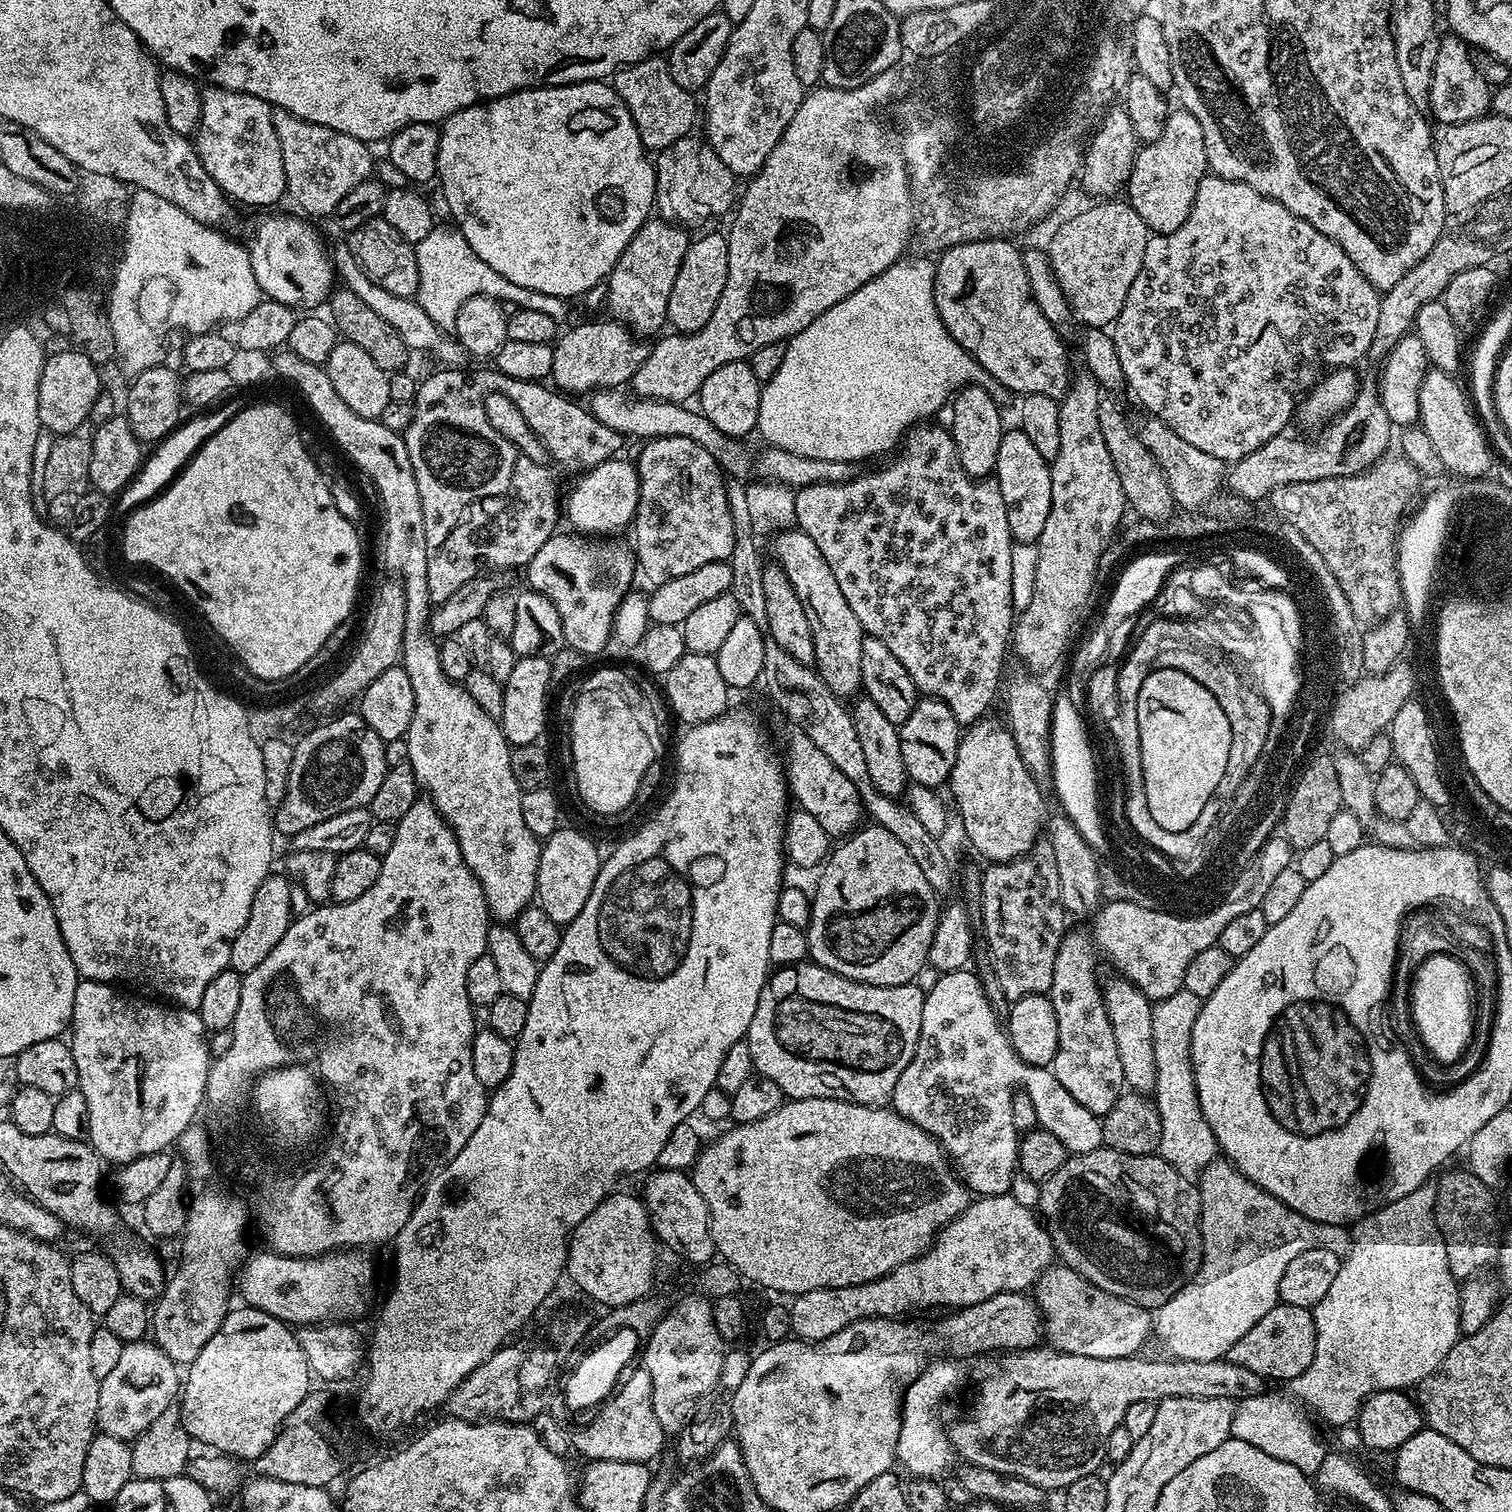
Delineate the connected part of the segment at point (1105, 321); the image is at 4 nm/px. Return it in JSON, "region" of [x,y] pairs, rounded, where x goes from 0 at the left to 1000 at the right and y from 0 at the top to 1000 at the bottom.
{"region":[[[733,131],[723,135],[723,138],[700,149],[702,151],[692,162],[692,167],[711,211],[715,215],[730,218],[737,214],[745,194],[747,194],[747,189],[755,179],[755,168],[758,168],[761,154],[758,147],[743,132]]]}

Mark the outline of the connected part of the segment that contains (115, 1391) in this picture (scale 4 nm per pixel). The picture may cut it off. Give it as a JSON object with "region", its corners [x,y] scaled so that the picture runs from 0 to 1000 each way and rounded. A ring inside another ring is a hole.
{"region":[[[98,885],[83,889],[75,906],[73,906],[73,909],[66,913],[63,936],[65,946],[68,949],[87,954],[94,949],[99,940],[112,931],[120,921],[120,905],[104,889]]]}

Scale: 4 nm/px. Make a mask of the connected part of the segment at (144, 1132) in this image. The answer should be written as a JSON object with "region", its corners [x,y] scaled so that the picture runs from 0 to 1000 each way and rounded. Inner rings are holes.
{"region":[[[51,647],[49,655],[49,668],[48,669],[48,676],[46,678],[46,692],[49,697],[49,705],[52,705],[52,721],[57,726],[57,731],[60,733],[60,747],[58,755],[66,765],[67,768],[74,769],[74,771],[85,770],[89,766],[94,766],[97,763],[107,762],[114,759],[118,755],[120,750],[124,746],[128,745],[130,735],[136,728],[136,723],[139,716],[138,712],[138,685],[132,669],[126,667],[114,665],[111,663],[104,663],[101,661],[89,661],[87,659],[81,659],[79,653],[73,651],[68,651],[64,648]]]}

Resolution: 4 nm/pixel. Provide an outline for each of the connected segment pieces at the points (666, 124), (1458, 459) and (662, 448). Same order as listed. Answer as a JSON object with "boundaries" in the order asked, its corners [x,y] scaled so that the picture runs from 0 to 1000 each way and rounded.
{"boundaries":[[[[432,36],[421,42],[415,42],[404,51],[403,55],[414,73],[417,73],[417,78],[419,78],[419,83],[422,83],[423,93],[429,101],[438,101],[453,92],[460,82],[461,84],[461,64],[446,54],[446,49],[443,49],[443,44],[438,36]]],[[[945,243],[938,258],[939,269],[938,280],[943,287],[946,287],[946,292],[948,298],[951,298],[951,303],[954,303],[956,310],[961,315],[970,317],[983,315],[988,299],[982,288],[981,282],[977,277],[972,260],[968,256],[966,257],[963,251],[964,249],[960,247]]],[[[436,288],[424,296],[426,297],[423,299],[423,304],[420,305],[423,329],[417,350],[421,356],[419,367],[423,380],[427,381],[429,387],[433,388],[443,385],[443,382],[451,382],[451,380],[456,380],[456,377],[462,377],[462,374],[467,374],[467,372],[481,370],[485,364],[485,345],[481,334],[479,314],[470,298],[464,298],[464,295],[456,290],[448,288]]]]}

